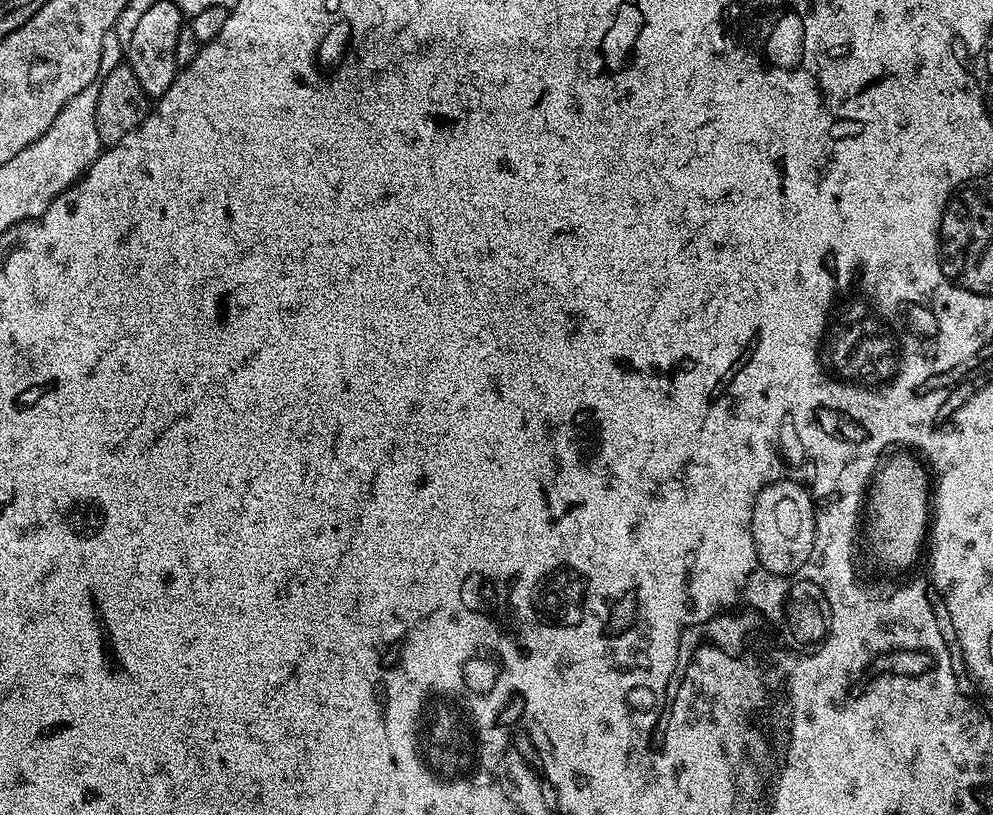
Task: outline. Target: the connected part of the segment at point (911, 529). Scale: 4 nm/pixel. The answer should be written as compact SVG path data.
M892 456L880 468L880 473L876 476L876 481L872 484L872 489L868 492L868 525L864 532L868 535L868 548L872 551L872 556L884 568L912 568L916 564L916 559L920 556L920 551L924 548L924 539L928 536L928 472L912 456Z

